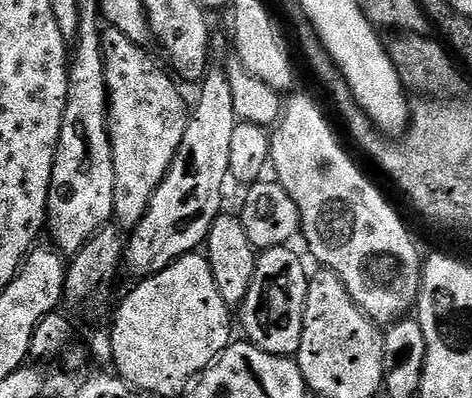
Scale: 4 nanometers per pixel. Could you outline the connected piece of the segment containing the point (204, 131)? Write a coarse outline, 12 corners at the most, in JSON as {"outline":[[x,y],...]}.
{"outline":[[221,67],[201,81],[185,138],[130,229],[146,278],[207,243],[236,126]]}

